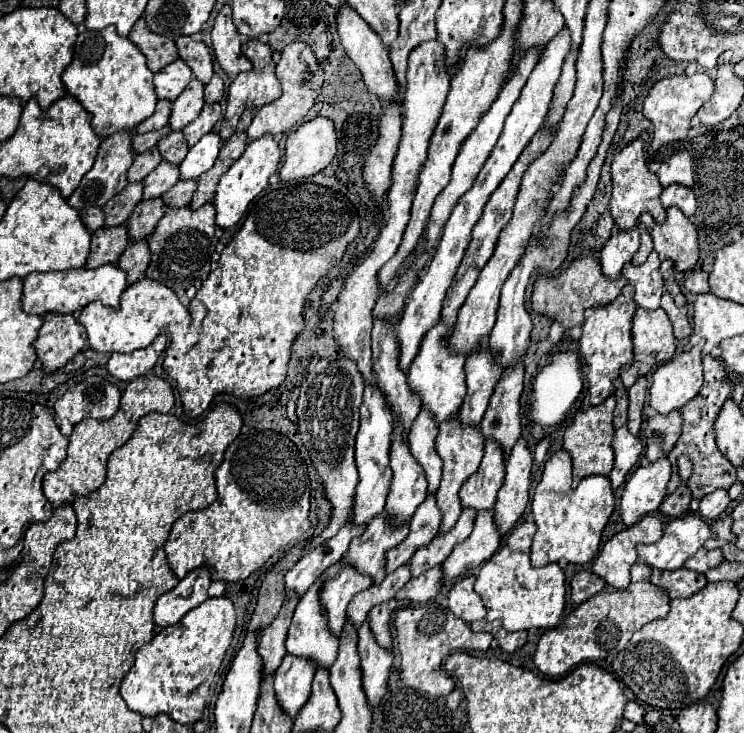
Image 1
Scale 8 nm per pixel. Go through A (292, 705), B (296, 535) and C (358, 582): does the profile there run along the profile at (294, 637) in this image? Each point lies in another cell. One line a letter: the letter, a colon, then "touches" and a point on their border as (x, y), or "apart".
A: touches (303, 657)
B: apart
C: touches (325, 609)

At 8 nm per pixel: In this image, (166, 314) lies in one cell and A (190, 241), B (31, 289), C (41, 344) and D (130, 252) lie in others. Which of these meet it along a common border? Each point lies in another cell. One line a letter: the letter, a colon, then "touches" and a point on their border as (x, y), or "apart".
A: touches (169, 288)
B: touches (105, 304)
C: touches (83, 326)
D: touches (135, 281)

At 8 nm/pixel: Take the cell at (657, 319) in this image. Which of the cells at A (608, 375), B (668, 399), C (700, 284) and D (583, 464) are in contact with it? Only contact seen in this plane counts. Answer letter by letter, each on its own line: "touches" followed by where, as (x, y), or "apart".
A: touches (632, 342)
B: touches (664, 362)
C: apart
D: touches (623, 384)

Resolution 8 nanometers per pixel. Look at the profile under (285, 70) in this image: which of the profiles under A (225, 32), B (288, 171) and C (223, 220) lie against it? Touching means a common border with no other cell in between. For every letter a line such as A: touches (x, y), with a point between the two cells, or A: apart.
A: apart
B: touches (295, 127)
C: touches (262, 134)

